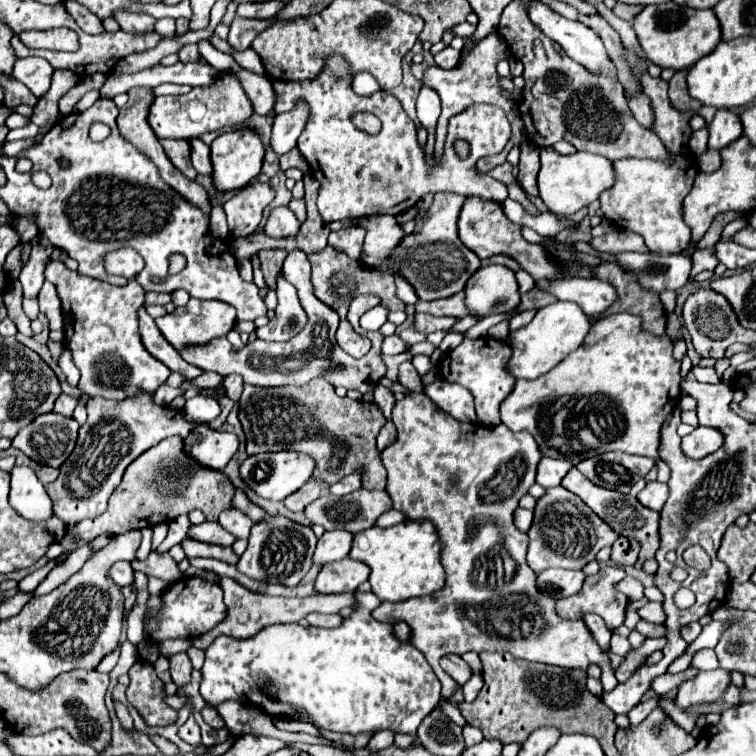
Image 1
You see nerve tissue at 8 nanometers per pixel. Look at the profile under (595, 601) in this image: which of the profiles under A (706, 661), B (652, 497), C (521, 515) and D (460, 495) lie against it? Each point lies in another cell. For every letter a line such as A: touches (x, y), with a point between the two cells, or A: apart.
A: apart
B: apart
C: apart
D: touches (561, 616)

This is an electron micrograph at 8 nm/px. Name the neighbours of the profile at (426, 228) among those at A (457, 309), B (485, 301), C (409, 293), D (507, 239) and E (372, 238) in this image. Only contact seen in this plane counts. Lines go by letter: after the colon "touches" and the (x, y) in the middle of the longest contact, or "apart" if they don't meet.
A: touches (441, 298)
B: touches (472, 275)
C: touches (408, 282)
D: touches (460, 237)
E: touches (394, 252)

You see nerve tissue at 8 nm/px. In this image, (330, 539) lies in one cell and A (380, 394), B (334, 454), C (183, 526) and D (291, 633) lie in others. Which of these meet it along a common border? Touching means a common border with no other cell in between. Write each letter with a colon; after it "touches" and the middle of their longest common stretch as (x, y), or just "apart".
A: apart
B: apart
C: apart
D: apart

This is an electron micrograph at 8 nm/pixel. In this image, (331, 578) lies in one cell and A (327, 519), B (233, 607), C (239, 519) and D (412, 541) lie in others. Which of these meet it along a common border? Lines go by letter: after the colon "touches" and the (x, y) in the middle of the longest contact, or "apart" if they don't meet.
A: apart
B: touches (334, 593)
C: apart
D: touches (362, 562)

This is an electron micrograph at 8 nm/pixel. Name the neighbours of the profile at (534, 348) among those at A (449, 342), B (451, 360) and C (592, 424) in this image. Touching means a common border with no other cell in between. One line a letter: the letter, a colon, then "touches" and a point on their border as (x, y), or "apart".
A: apart
B: touches (509, 360)
C: touches (561, 360)

